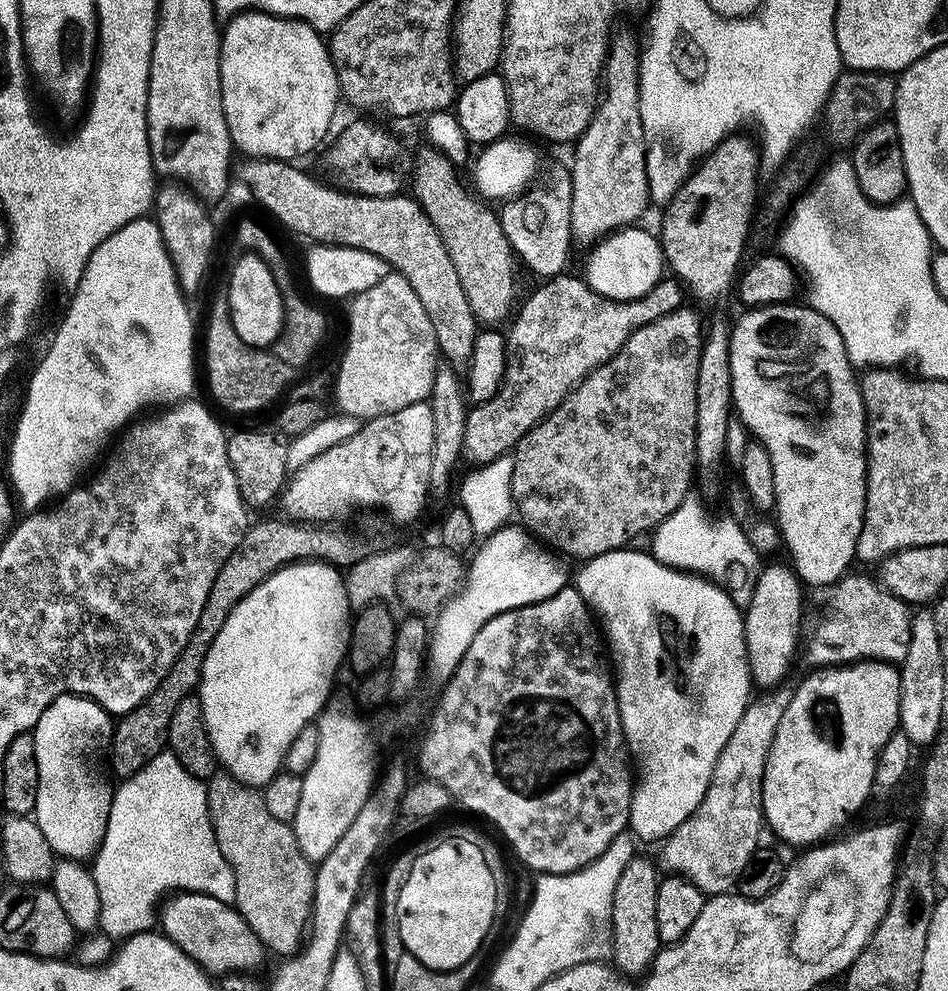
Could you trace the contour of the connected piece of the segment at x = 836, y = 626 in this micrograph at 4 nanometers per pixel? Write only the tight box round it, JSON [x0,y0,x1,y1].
[808,574,913,669]

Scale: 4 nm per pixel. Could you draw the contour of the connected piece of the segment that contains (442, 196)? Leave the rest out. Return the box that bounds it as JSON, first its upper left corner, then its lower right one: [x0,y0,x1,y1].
[410,146,517,326]

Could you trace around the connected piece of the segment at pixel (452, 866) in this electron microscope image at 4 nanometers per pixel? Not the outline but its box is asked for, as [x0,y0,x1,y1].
[398,837,497,972]

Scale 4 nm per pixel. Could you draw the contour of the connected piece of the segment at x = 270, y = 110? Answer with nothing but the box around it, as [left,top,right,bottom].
[220,10,338,161]

